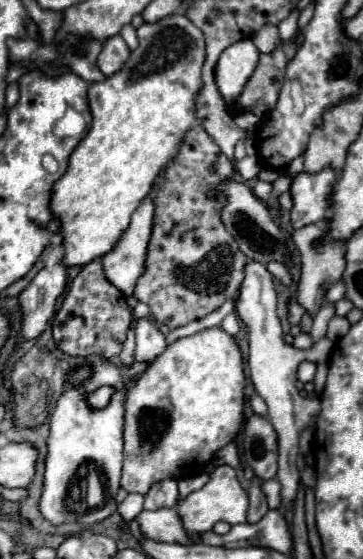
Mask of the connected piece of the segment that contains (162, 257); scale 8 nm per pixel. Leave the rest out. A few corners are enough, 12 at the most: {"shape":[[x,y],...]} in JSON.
{"shape":[[201,124],[155,194],[133,296],[179,328],[235,298],[247,256],[207,194],[233,162]]}

